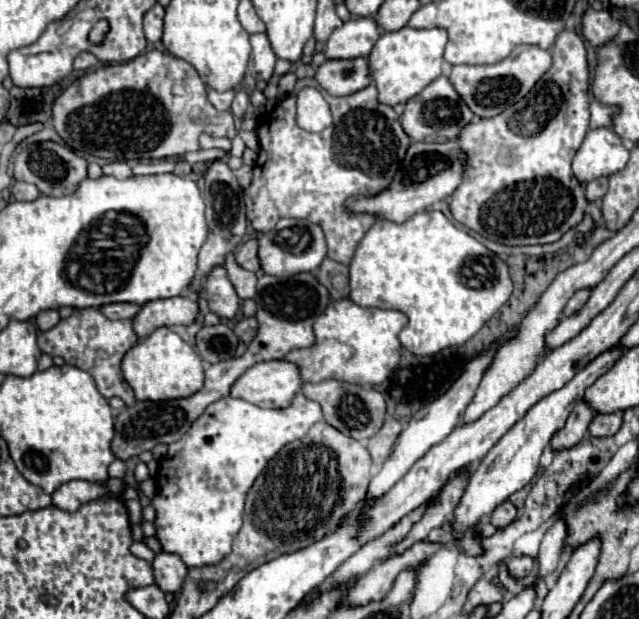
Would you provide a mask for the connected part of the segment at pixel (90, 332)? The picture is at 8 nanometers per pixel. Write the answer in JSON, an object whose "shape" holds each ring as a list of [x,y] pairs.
{"shape":[[[98,308],[74,310],[70,318],[60,320],[54,328],[38,336],[38,346],[44,354],[62,356],[68,366],[76,366],[88,372],[94,378],[96,388],[104,398],[118,396],[126,402],[128,408],[134,406],[136,398],[122,376],[120,362],[136,342],[138,342],[138,334],[132,328],[132,320],[108,320]]]}

